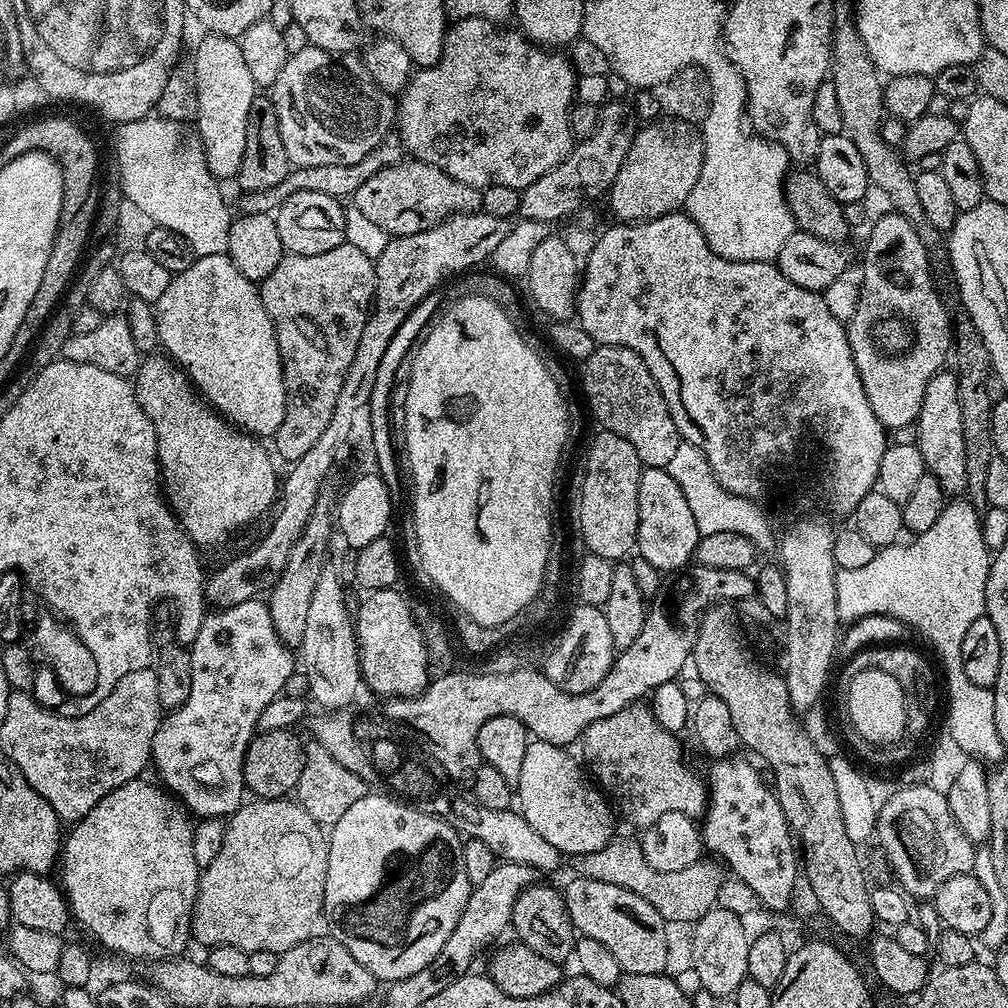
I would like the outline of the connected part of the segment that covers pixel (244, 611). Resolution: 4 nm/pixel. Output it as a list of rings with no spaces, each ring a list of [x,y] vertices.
[[[253,598],[246,602],[238,602],[238,606],[221,608],[213,611],[211,614],[205,615],[204,621],[202,622],[202,630],[198,630],[198,638],[194,638],[194,642],[190,645],[190,651],[192,654],[190,698],[186,698],[186,702],[181,708],[171,709],[171,711],[161,719],[160,725],[158,726],[158,734],[154,734],[151,763],[154,765],[154,768],[156,764],[157,770],[160,771],[161,778],[159,777],[159,779],[162,781],[163,787],[167,789],[171,795],[175,796],[193,817],[227,818],[236,812],[241,804],[245,803],[244,755],[248,749],[249,742],[257,733],[256,723],[258,722],[258,717],[262,715],[262,710],[266,710],[266,705],[269,704],[269,702],[274,702],[274,698],[283,693],[284,687],[286,686],[286,678],[292,676],[294,671],[292,656],[294,660],[294,652],[289,645],[283,644],[278,638],[278,634],[274,630],[274,622],[270,618],[268,605],[260,598]]]

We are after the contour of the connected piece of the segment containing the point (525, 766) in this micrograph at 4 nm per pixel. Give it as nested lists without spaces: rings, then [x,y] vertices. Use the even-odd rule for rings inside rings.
[[[535,738],[529,739],[526,759],[522,762],[522,774],[514,788],[518,793],[518,811],[526,818],[526,822],[530,822],[530,826],[534,826],[534,830],[538,830],[538,834],[542,834],[542,838],[546,838],[546,842],[550,842],[550,846],[557,848],[565,857],[579,858],[594,850],[602,850],[602,846],[606,846],[614,839],[612,832],[614,808],[609,797],[590,779],[581,761],[577,757],[576,761],[568,752],[571,751],[559,744]]]

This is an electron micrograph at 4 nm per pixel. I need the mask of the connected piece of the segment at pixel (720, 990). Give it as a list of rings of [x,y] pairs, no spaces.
[[[714,906],[698,922],[692,932],[692,964],[696,967],[696,976],[700,979],[699,987],[709,991],[717,998],[735,997],[738,986],[748,979],[749,933],[744,933],[745,921]]]

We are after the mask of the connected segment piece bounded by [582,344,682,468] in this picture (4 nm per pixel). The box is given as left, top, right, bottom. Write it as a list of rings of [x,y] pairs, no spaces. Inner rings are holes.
[[[605,344],[597,346],[594,354],[583,361],[584,396],[588,399],[588,408],[592,416],[601,425],[603,431],[618,434],[618,438],[626,438],[630,446],[634,446],[634,454],[638,454],[644,468],[667,468],[670,457],[678,451],[682,443],[678,430],[674,426],[674,418],[670,418],[670,410],[666,406],[666,398],[662,398],[662,390],[658,390],[658,382],[654,382],[654,374],[646,370],[646,362],[634,354],[629,348],[619,348]]]

